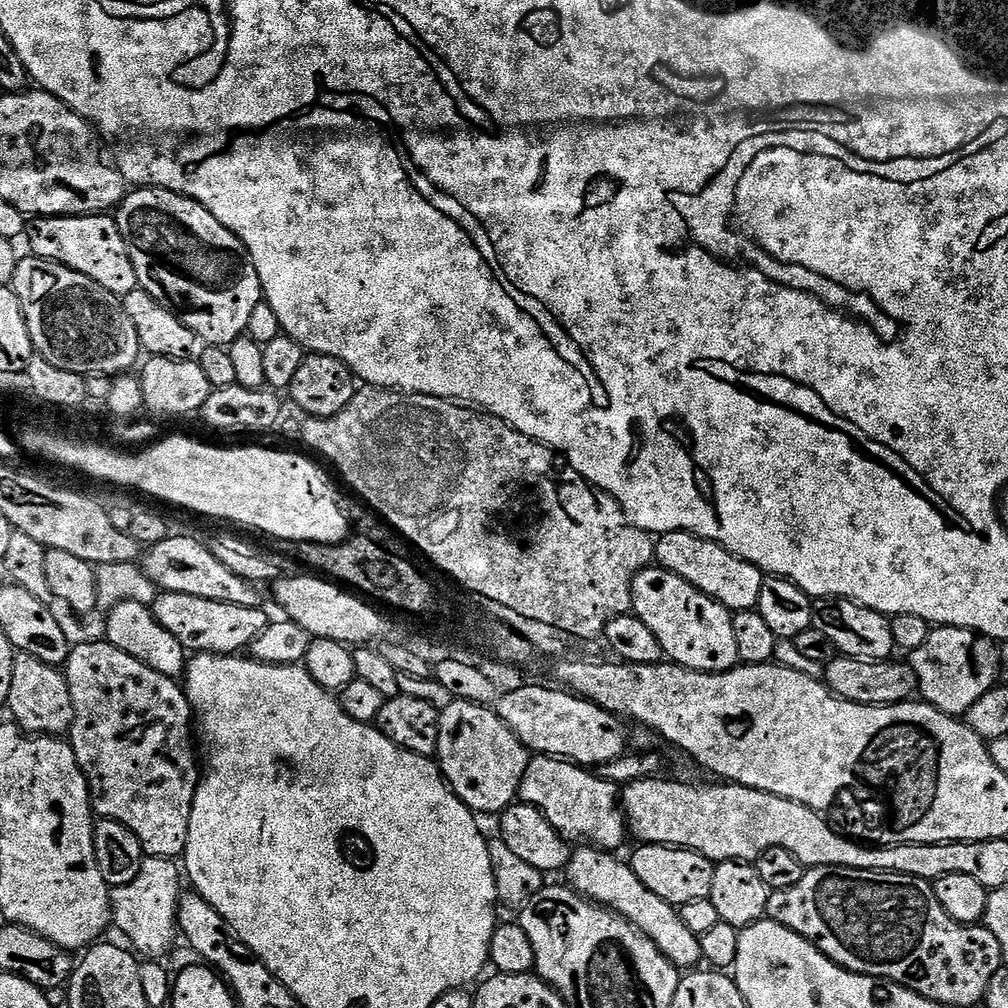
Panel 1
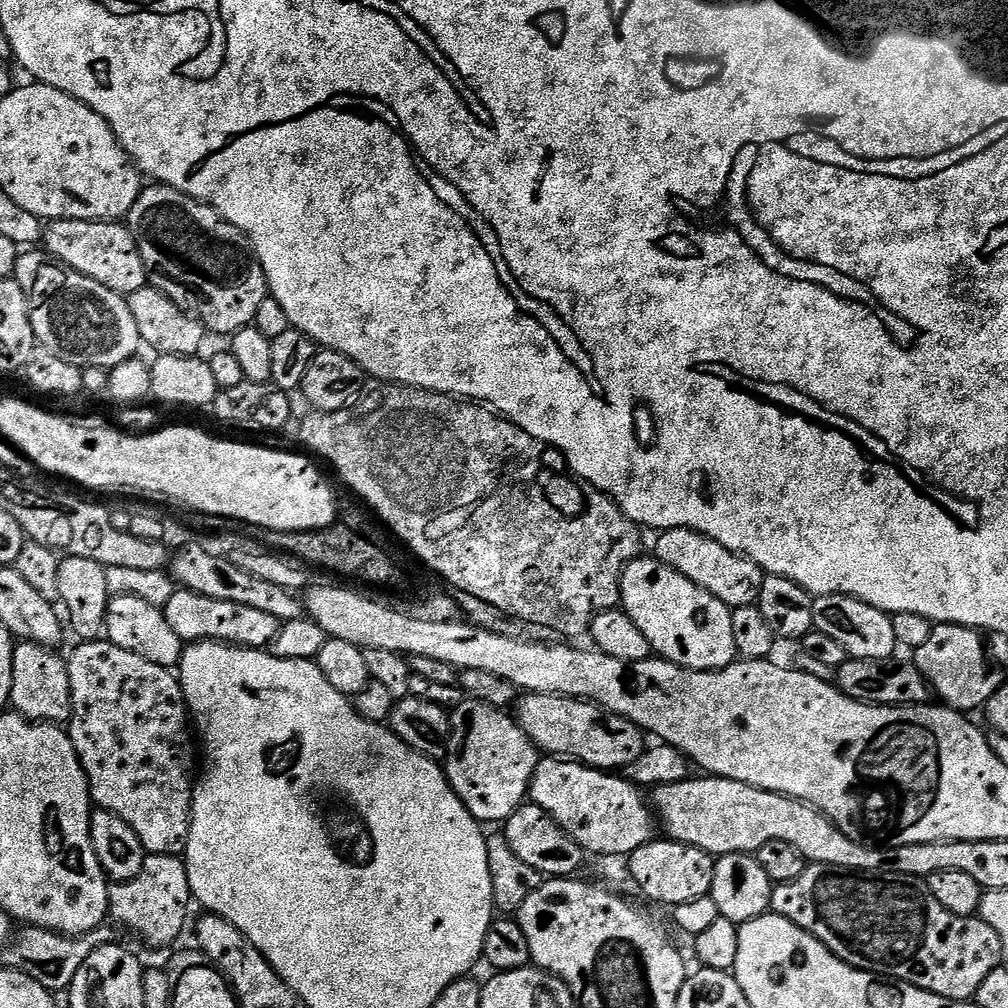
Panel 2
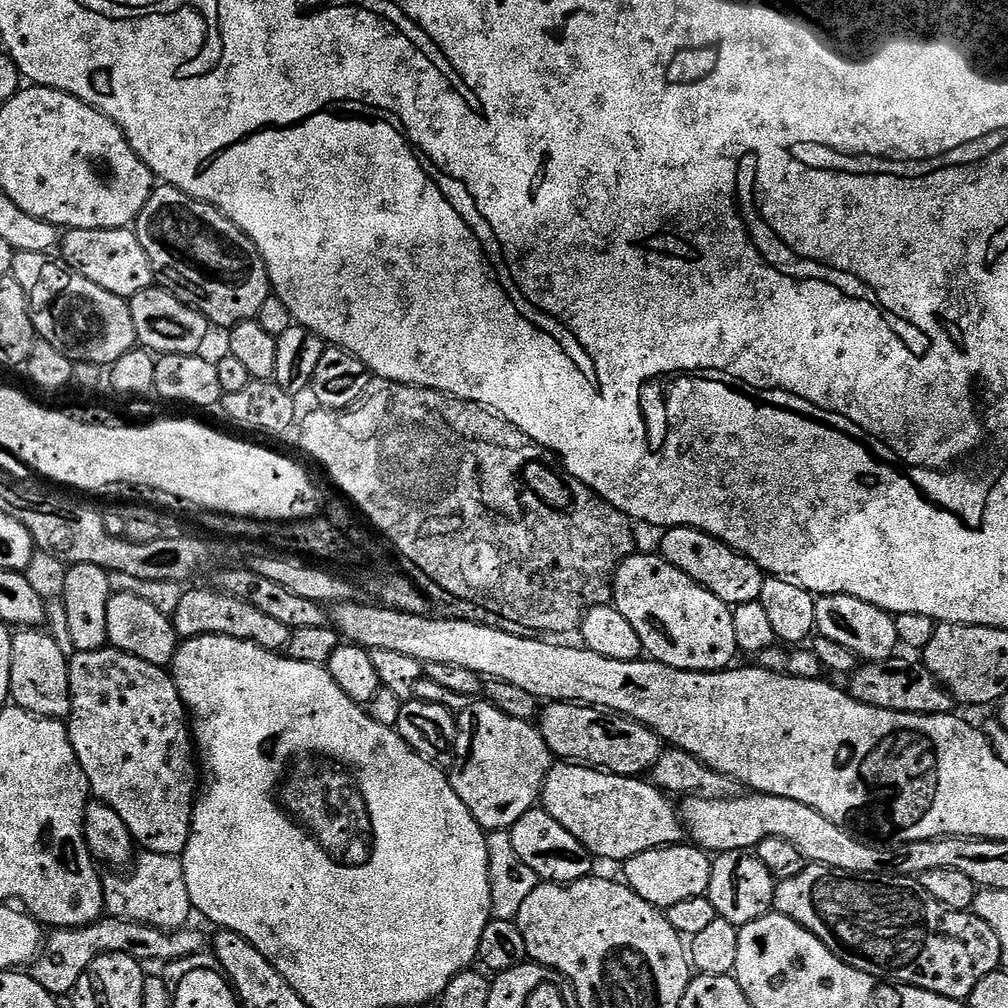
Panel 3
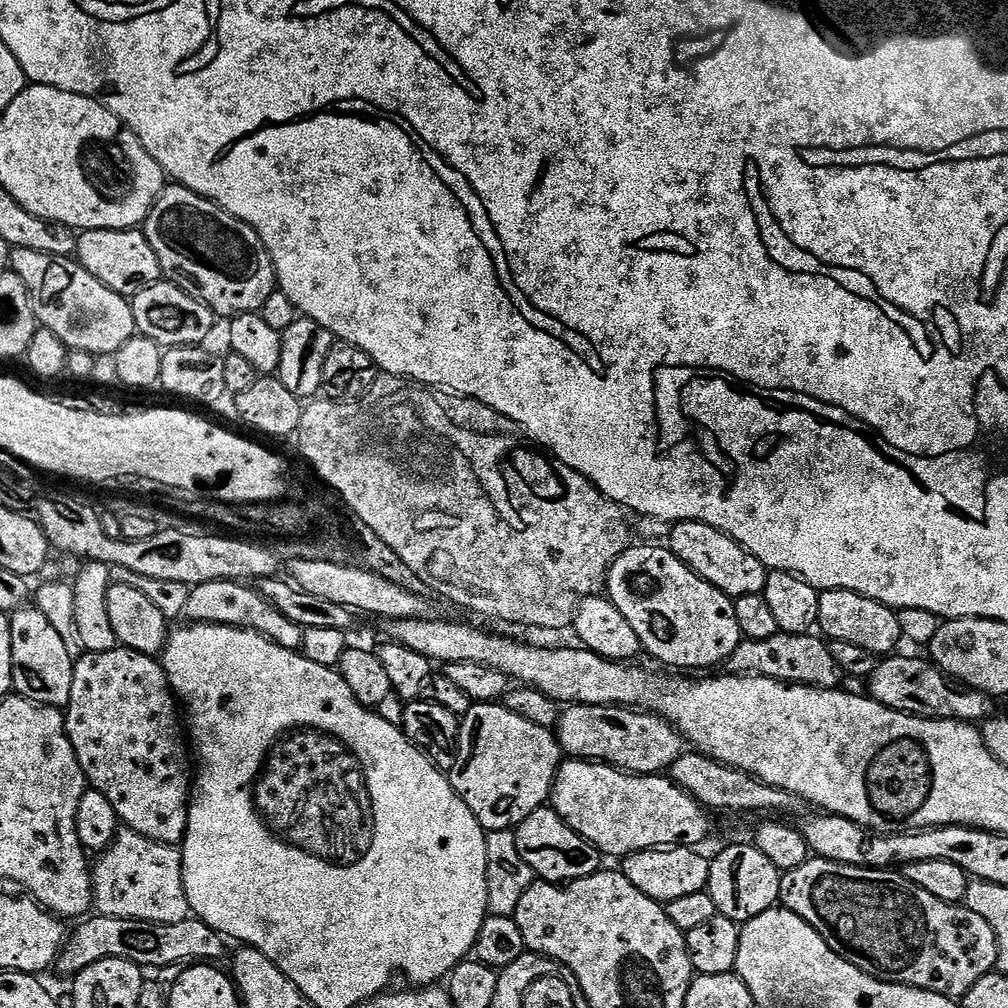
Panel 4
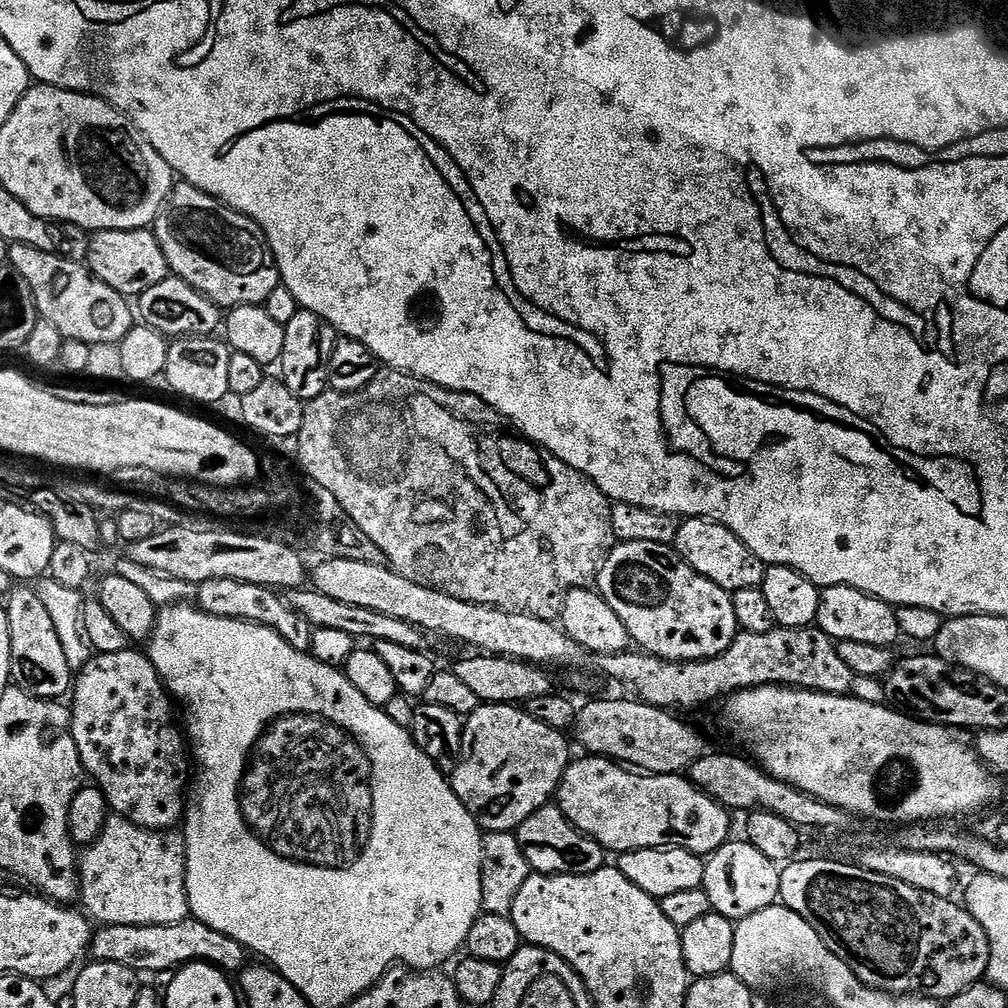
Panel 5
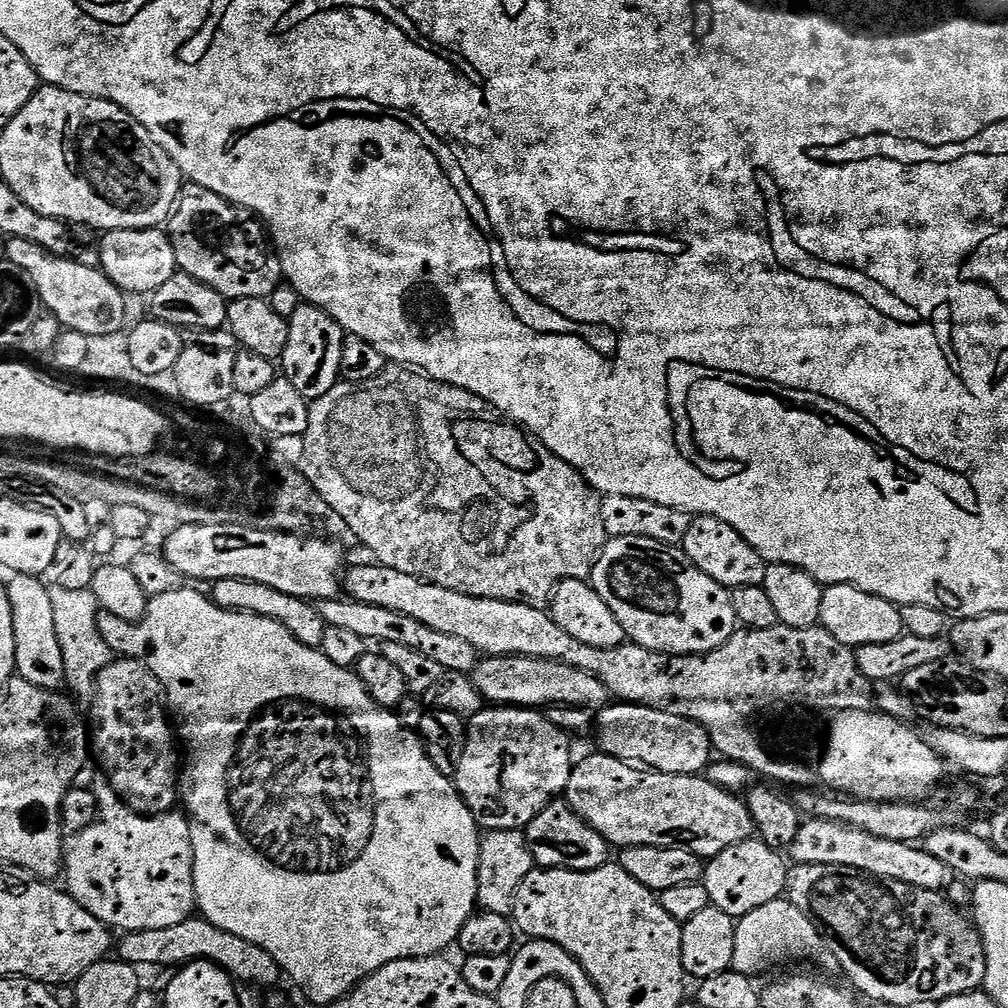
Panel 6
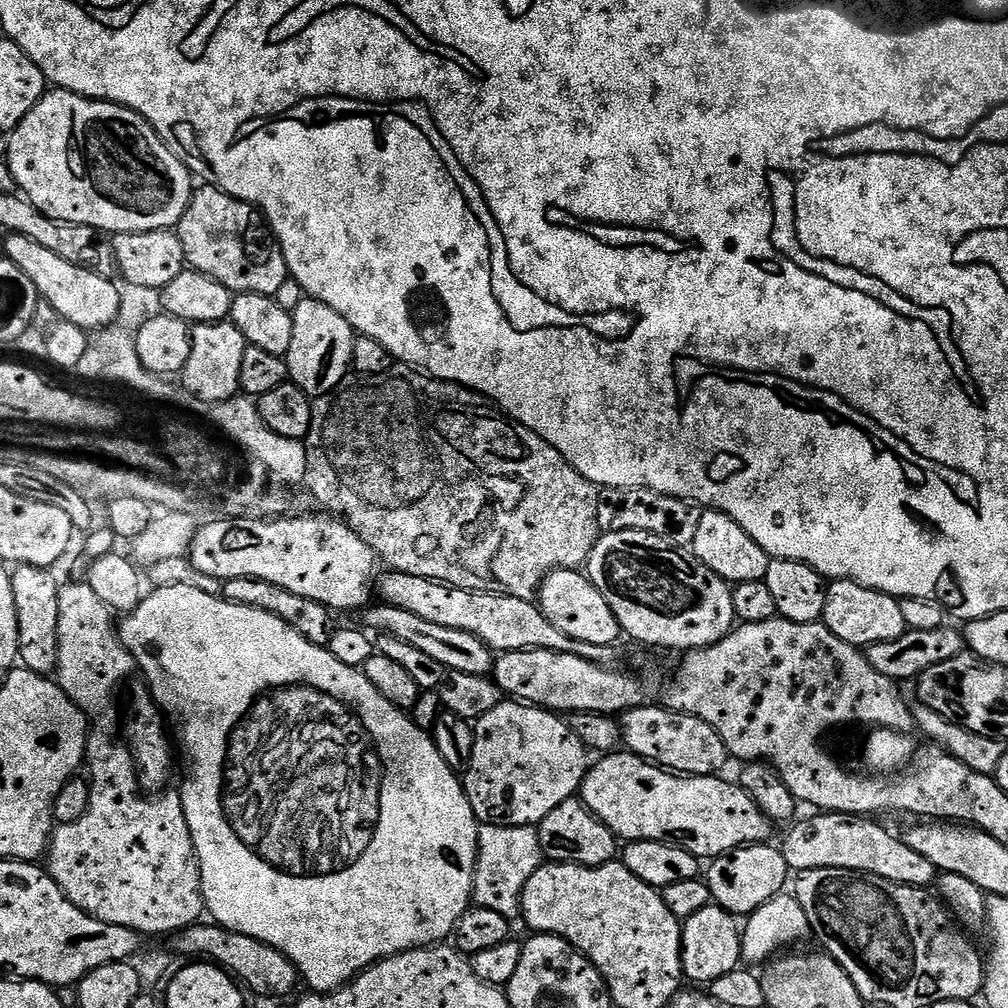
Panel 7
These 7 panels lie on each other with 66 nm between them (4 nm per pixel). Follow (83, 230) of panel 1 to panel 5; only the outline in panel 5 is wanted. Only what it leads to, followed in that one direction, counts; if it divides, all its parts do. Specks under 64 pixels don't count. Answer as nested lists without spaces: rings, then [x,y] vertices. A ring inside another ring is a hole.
[[[135,228],[134,230],[110,230],[109,232],[95,233],[90,239],[90,250],[86,267],[92,275],[106,282],[110,290],[114,290],[125,298],[139,298],[143,292],[150,290],[150,286],[158,286],[170,274],[166,254],[162,254],[162,246],[158,246],[155,231],[148,228]]]

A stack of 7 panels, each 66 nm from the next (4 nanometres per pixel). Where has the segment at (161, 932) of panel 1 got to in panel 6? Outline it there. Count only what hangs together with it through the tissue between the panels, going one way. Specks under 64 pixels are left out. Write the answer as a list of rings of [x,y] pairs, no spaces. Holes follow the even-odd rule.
[[[111,786],[97,787],[95,794],[97,805],[99,805],[96,821],[90,826],[86,826],[86,830],[69,835],[66,840],[62,880],[68,883],[66,885],[68,895],[74,897],[87,912],[94,914],[94,918],[102,921],[108,929],[117,930],[116,928],[121,928],[119,931],[124,934],[141,932],[142,930],[166,930],[166,926],[178,926],[178,922],[186,922],[197,911],[196,891],[192,877],[194,874],[194,850],[192,849],[187,815],[183,811],[173,810],[163,812],[160,816],[143,816],[142,813],[135,812],[134,809],[123,803],[120,795]]]

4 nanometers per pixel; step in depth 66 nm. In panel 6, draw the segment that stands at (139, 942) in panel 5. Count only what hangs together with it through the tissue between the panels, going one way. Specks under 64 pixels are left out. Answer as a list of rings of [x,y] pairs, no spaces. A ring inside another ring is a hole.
[[[189,918],[186,922],[178,922],[178,926],[166,926],[166,930],[142,930],[121,935],[118,940],[118,956],[125,964],[139,966],[141,969],[175,969],[197,960],[207,960],[228,973],[233,981],[241,985],[257,984],[260,988],[272,988],[282,980],[278,962],[274,962],[274,958],[270,958],[262,946],[254,946],[254,942],[246,942],[246,938],[238,938],[238,934],[230,934],[203,918]]]

